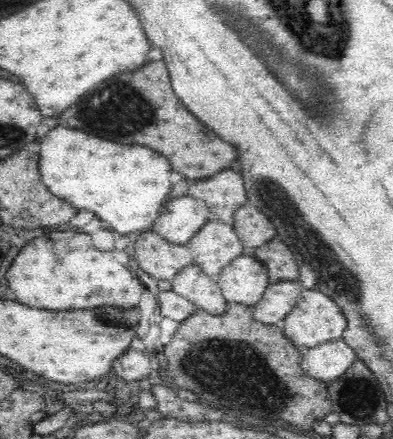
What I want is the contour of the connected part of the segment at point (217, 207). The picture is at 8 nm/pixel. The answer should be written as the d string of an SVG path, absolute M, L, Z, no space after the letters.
M223 170L205 179L186 179L187 195L203 200L210 209L210 220L234 224L234 213L247 203L244 178L234 170Z

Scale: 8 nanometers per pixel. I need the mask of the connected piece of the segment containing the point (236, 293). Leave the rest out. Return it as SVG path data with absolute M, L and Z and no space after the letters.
M236 257L216 278L227 302L254 305L270 284L267 268L255 257Z

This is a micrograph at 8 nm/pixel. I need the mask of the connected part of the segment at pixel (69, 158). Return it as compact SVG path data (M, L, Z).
M58 126L42 138L39 169L54 196L68 200L78 210L92 210L100 216L101 225L110 224L109 230L119 234L151 230L172 188L172 168L162 154L138 144L102 140L78 128Z

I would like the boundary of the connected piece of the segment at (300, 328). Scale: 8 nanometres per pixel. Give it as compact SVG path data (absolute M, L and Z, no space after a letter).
M303 289L296 306L286 316L282 327L285 335L301 349L309 349L317 344L343 338L347 327L347 318L342 314L340 307L319 290Z

